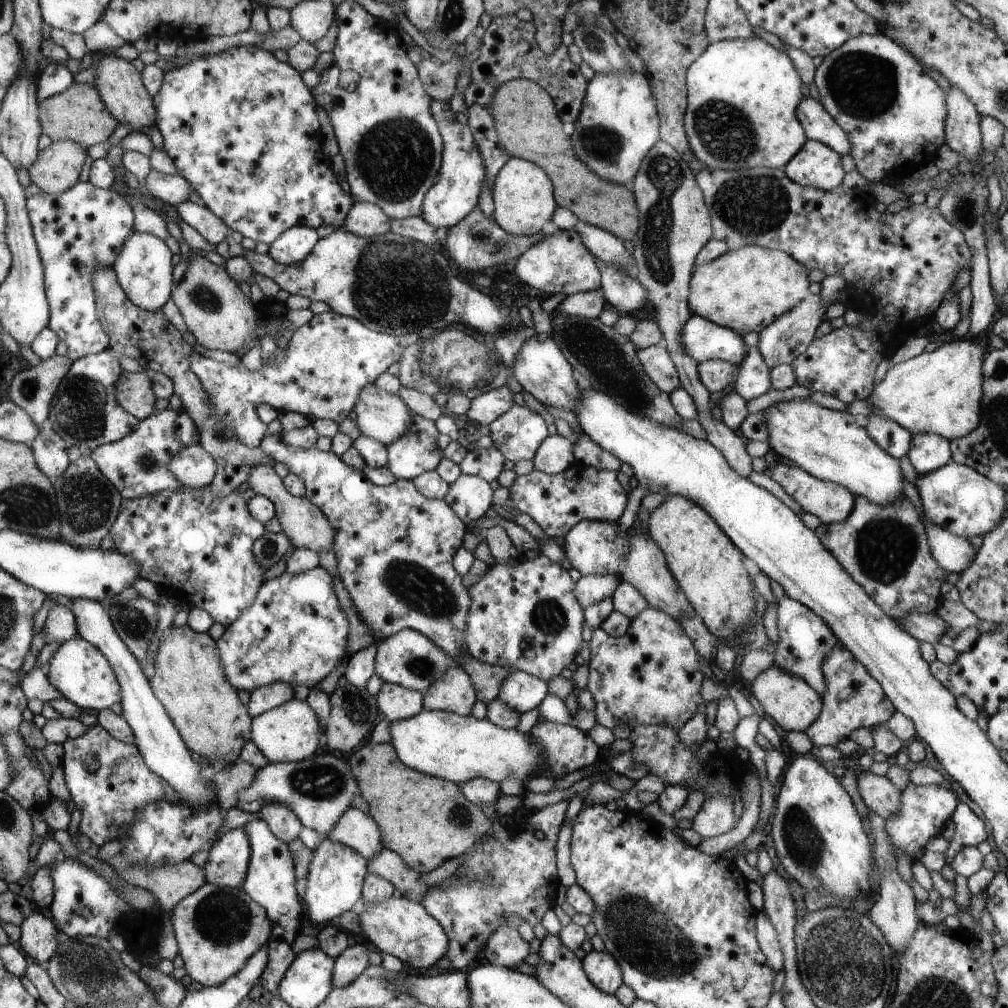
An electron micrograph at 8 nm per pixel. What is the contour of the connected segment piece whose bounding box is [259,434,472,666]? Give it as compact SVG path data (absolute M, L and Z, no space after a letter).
M267 434L267 436L262 438L262 442L259 442L259 446L262 448L262 452L266 452L266 454L272 456L274 464L286 464L291 474L300 476L300 480L302 480L306 486L305 497L307 500L310 500L314 505L318 505L324 516L327 517L327 520L330 521L331 525L335 528L335 532L337 533L337 547L334 554L336 555L338 574L340 574L340 579L342 580L342 583L344 583L344 588L348 590L348 596L352 598L352 602L356 607L360 620L368 626L368 632L372 634L372 638L378 643L384 638L389 638L390 636L395 635L396 632L403 631L404 629L414 629L417 632L423 633L424 636L430 637L439 648L442 648L444 652L448 654L448 656L452 656L452 658L456 660L456 664L462 666L460 660L464 660L465 657L469 656L466 646L467 619L468 612L471 611L472 600L470 589L464 586L462 577L453 568L452 558L454 558L456 550L460 550L460 546L462 546L462 538L464 538L464 534L468 532L468 528L465 526L464 522L456 516L451 506L443 499L432 500L424 497L423 494L416 489L416 486L408 480L396 480L394 484L389 486L376 485L367 478L364 471L351 468L350 465L347 465L346 462L338 456L338 454L332 453L331 451L322 452L316 447L306 450L290 448L290 446L284 444L281 434Z

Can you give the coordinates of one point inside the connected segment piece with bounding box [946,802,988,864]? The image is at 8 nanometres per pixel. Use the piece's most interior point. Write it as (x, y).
(970, 831)

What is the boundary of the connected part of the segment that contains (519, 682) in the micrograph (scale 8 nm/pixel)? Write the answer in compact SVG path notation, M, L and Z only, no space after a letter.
M510 671L502 680L498 698L520 715L543 708L549 695L547 682L524 671Z

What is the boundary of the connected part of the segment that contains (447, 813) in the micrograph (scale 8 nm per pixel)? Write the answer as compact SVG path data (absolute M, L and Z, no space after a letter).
M369 741L350 754L347 764L369 805L369 816L383 832L383 849L398 853L420 875L466 853L493 828L493 820L468 801L458 785L408 768L390 743Z

